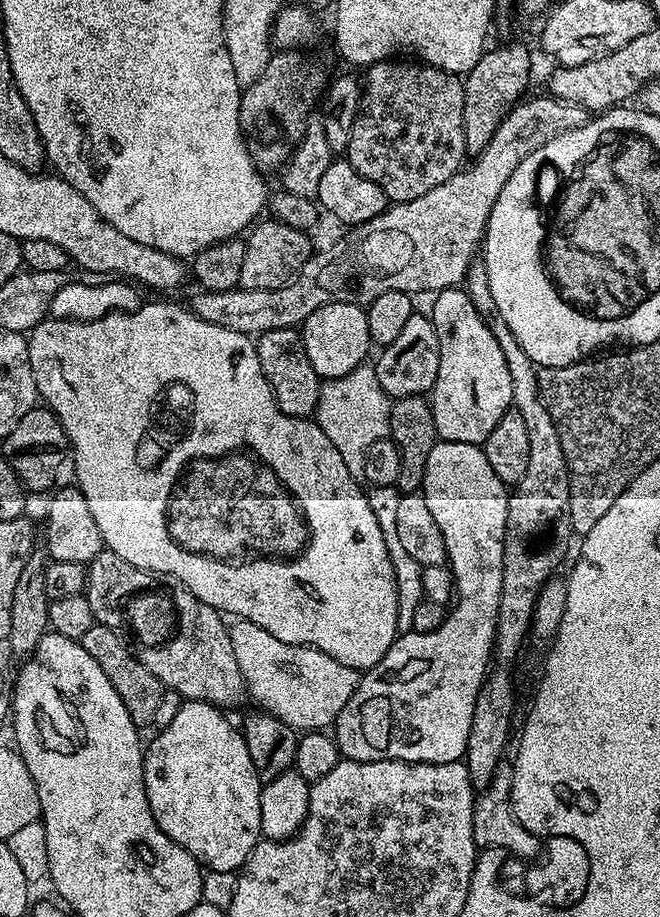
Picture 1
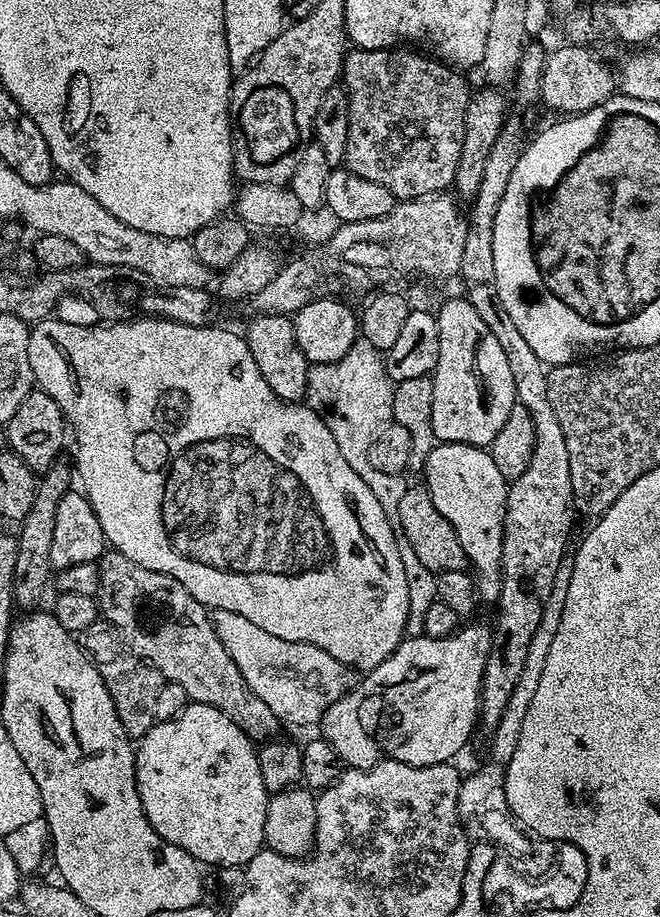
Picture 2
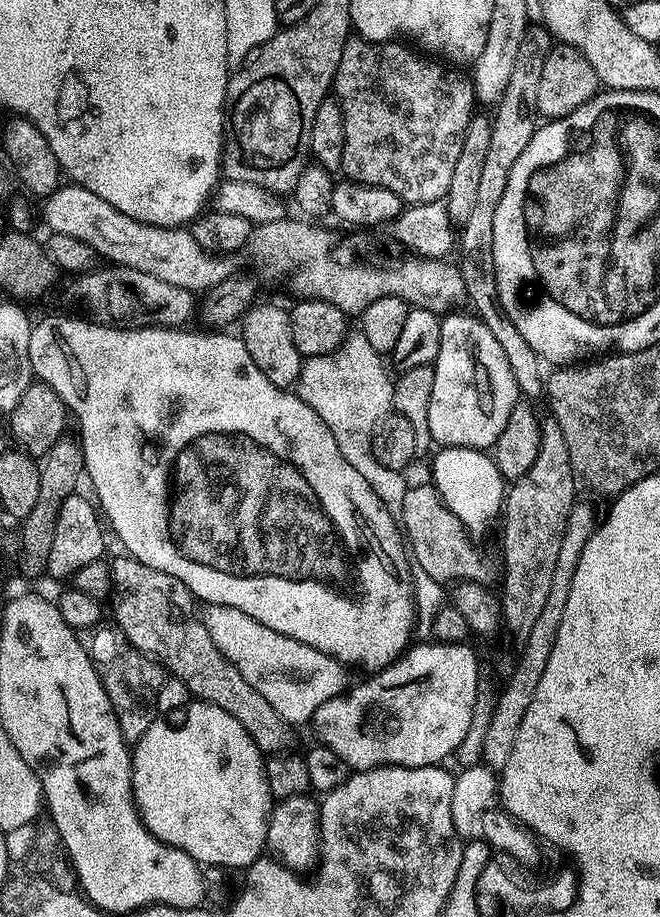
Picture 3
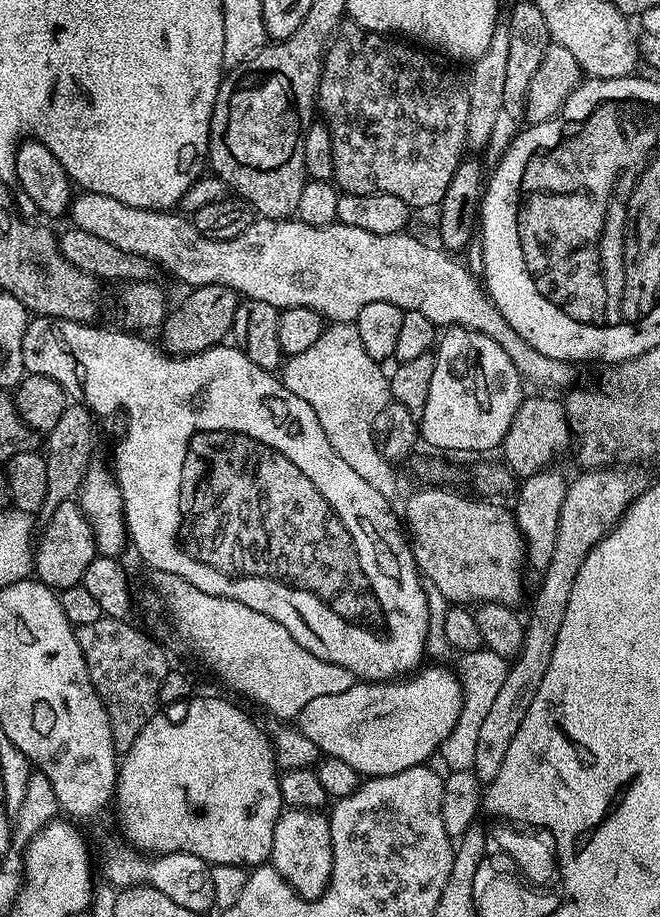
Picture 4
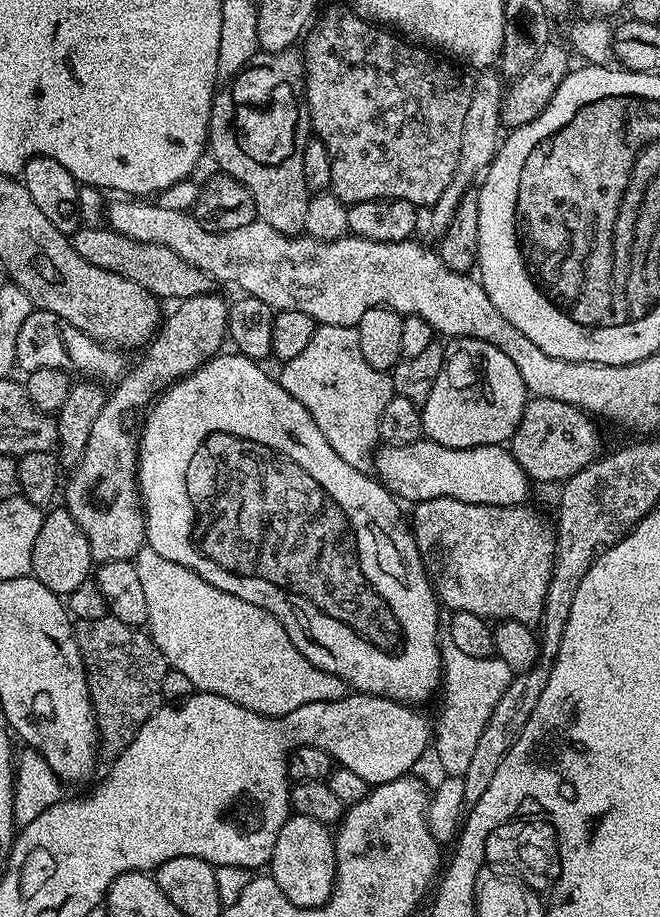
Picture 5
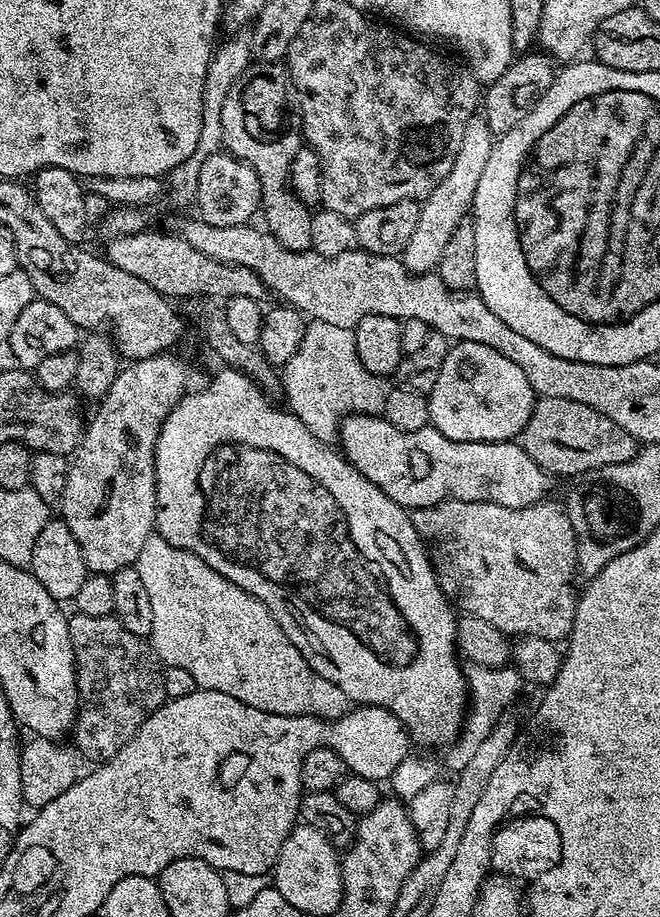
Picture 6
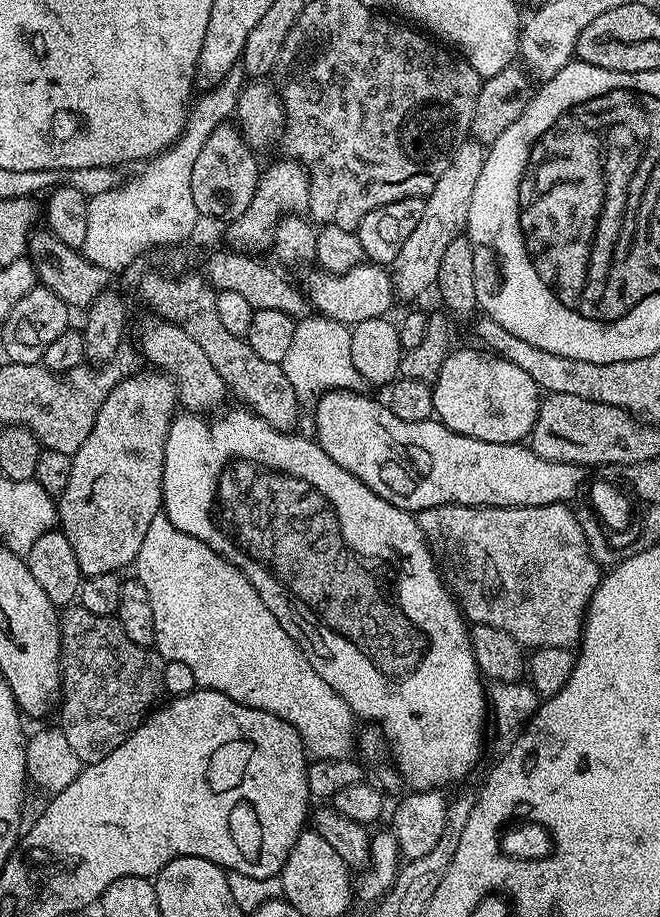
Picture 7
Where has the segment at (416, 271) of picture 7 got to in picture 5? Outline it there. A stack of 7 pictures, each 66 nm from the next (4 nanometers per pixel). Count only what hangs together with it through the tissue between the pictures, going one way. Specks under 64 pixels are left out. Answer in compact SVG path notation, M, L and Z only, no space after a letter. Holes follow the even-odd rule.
M484 70L479 73L480 76L471 85L472 97L470 106L466 109L466 118L462 125L462 150L458 154L458 166L450 186L442 190L436 204L431 205L432 224L436 230L443 230L454 218L454 210L458 210L458 202L464 196L464 193L473 187L472 179L479 177L487 168L492 165L492 160L496 157L496 151L499 150L502 143L502 125L500 122L500 106L504 100L505 85L500 84L501 77L495 71Z

